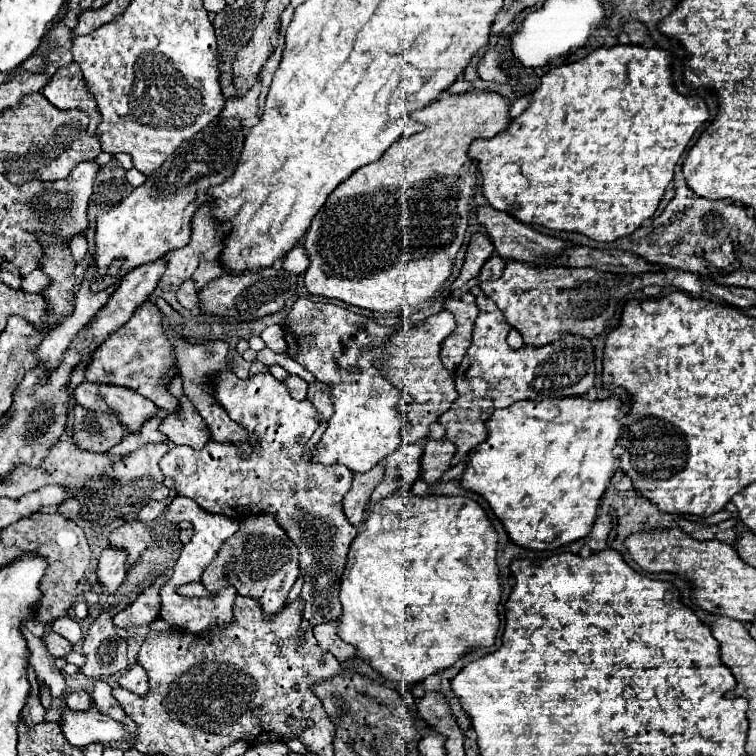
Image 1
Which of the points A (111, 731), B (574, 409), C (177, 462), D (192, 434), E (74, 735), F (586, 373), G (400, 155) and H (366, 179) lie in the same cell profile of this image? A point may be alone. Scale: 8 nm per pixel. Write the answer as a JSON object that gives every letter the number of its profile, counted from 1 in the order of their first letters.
{"A":1,"B":2,"C":3,"D":4,"E":1,"F":5,"G":6,"H":6}

